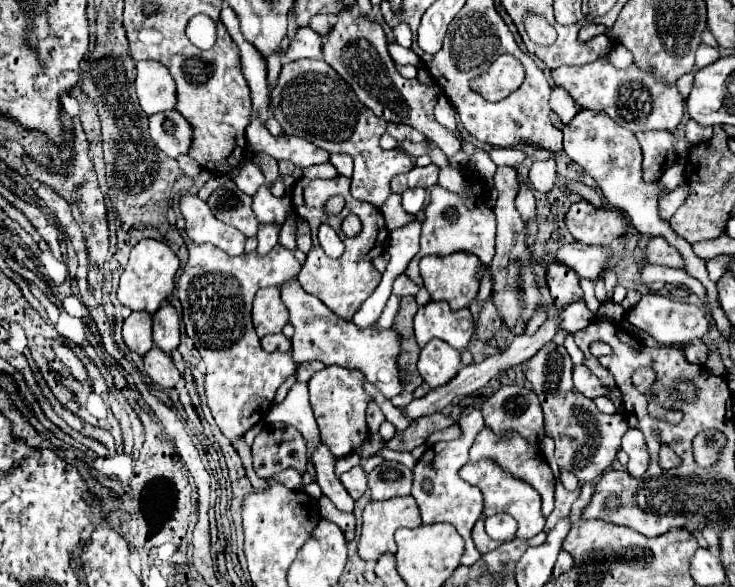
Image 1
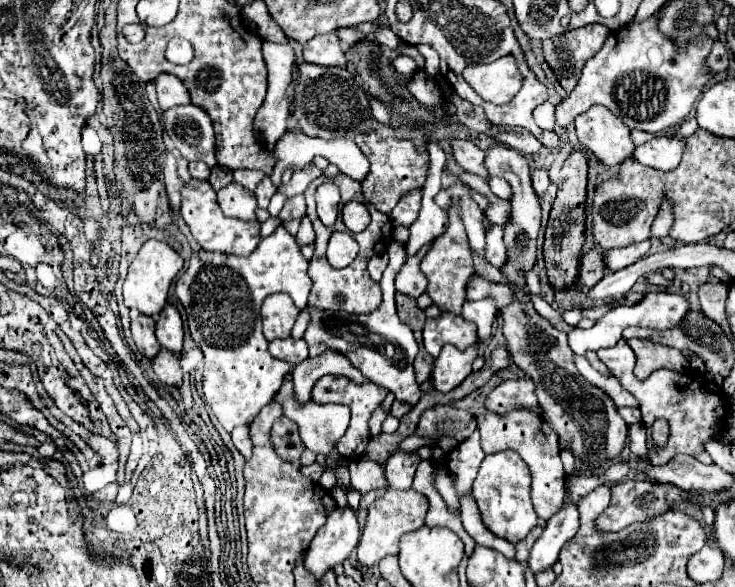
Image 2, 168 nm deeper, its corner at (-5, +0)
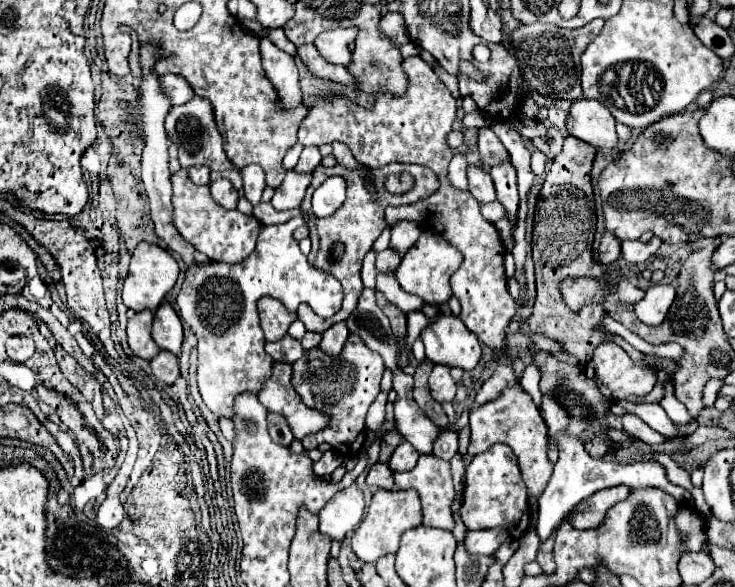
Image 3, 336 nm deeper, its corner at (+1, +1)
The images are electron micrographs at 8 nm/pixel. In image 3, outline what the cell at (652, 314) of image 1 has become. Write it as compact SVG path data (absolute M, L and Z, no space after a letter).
M653 285L651 289L647 289L645 297L635 305L635 313L645 325L661 325L673 299L675 289L671 285Z

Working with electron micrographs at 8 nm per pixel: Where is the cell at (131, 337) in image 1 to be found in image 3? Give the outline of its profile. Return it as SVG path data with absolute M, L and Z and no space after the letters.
M151 311L135 313L127 323L127 339L129 339L131 351L137 357L147 359L147 361L151 361L161 351L151 337L151 323L153 323Z

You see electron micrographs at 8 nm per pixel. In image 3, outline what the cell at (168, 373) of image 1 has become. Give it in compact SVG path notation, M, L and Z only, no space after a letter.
M159 351L159 355L151 359L151 369L159 381L169 383L169 385L175 383L175 379L181 375L179 373L179 359L177 359L177 355L173 355L169 351Z

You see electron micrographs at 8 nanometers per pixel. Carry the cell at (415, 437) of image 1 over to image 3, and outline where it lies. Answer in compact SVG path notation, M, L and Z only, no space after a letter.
M427 357L419 363L419 367L417 367L415 375L413 375L413 379L415 379L415 391L413 391L413 397L415 397L417 405L421 407L421 411L423 411L433 423L437 423L437 425L443 429L443 427L447 425L447 415L445 415L443 407L431 397L429 387L427 387L427 377L429 377L433 365L435 365L435 363L433 363L431 359L427 359Z

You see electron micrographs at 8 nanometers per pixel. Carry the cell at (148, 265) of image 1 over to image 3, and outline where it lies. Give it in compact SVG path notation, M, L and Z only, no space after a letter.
M139 243L135 247L135 251L133 251L131 265L129 265L129 275L127 275L125 283L123 283L123 301L133 311L143 311L143 309L157 311L163 297L173 289L177 277L179 277L179 265L171 257L169 251L165 251L159 245Z

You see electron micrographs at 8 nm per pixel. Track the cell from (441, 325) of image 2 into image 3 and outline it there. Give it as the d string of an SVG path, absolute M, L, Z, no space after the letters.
M437 317L421 333L425 355L439 365L471 371L481 359L481 345L459 317Z

